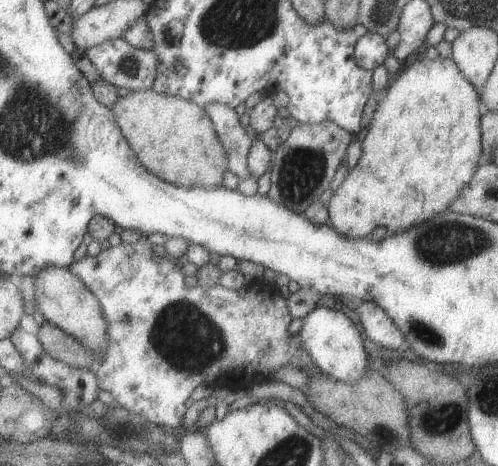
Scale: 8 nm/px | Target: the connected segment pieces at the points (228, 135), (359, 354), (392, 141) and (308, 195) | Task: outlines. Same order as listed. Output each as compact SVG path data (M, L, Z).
M209 102L203 106L203 109L210 118L213 130L223 146L227 158L227 169L239 180L251 176L247 170L246 156L253 138L247 136L245 130L241 128L234 109L219 102Z
M315 307L303 317L303 325L297 333L301 346L321 373L339 382L351 384L363 378L370 370L369 356L363 350L363 341L357 328L341 311L334 308Z
M440 56L409 59L401 72L390 79L386 89L370 119L357 164L346 172L345 179L328 202L329 225L343 238L367 237L379 227L386 228L390 234L397 234L449 211L449 204L473 178L473 172L479 166L477 162L482 154L481 100L453 59Z
M317 122L317 124L298 124L290 130L288 138L275 150L272 160L270 187L266 194L271 202L281 204L297 214L313 204L328 188L333 174L346 156L345 149L353 140L352 135L339 128L335 122Z

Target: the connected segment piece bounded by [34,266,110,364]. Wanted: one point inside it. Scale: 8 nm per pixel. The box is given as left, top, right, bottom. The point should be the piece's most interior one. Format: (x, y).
(62, 298)

